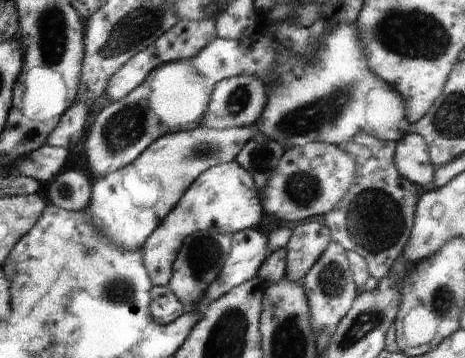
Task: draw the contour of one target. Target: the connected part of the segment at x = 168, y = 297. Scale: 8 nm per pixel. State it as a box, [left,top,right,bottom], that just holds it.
[150,285,186,326]

